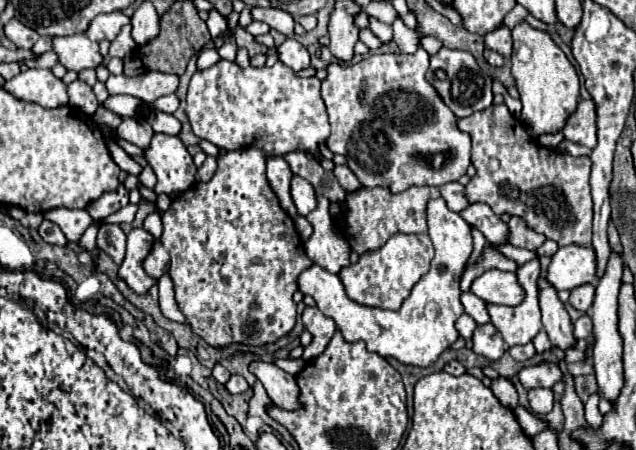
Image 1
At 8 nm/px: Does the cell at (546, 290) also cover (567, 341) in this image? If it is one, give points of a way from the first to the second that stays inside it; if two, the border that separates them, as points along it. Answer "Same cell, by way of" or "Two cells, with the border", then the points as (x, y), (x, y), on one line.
Same cell, by way of (558, 334)

